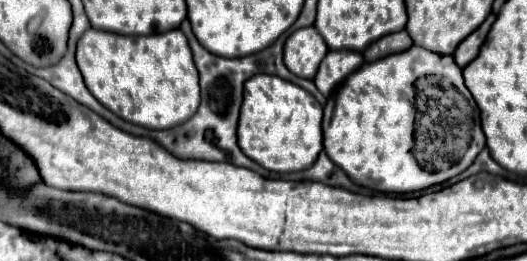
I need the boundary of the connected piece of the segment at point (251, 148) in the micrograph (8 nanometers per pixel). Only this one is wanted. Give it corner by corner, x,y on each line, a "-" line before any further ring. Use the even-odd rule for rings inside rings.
259,73
245,83
245,99
241,105
237,143
249,159
257,161
269,171
303,171
313,165
319,151
323,149
321,115
323,107
311,93
281,77

